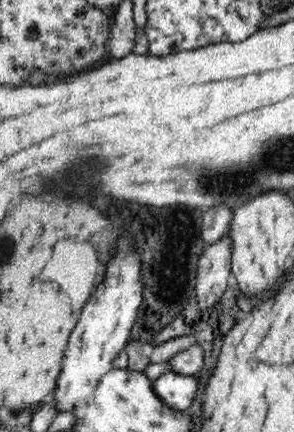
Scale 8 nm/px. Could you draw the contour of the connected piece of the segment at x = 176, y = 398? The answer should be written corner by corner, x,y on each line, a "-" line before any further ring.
169,372
152,381
156,391
170,407
186,410
192,406
200,390
199,375

